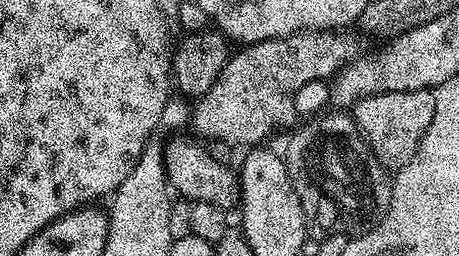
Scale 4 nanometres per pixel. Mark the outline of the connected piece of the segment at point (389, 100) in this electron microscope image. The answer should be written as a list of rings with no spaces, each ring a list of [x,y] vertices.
[[[428,89],[377,93],[357,102],[352,109],[354,122],[366,138],[366,144],[374,152],[374,158],[390,171],[402,169],[418,156],[420,143],[430,129],[435,115],[436,99]]]

